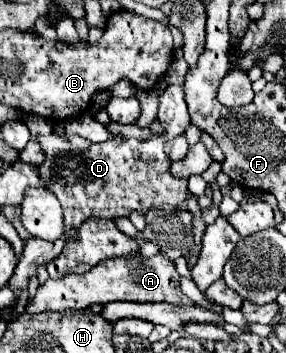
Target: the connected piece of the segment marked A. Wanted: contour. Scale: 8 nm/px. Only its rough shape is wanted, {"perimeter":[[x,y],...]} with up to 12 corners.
{"perimeter":[[165,254],[47,280],[27,314],[105,302],[193,304]]}

